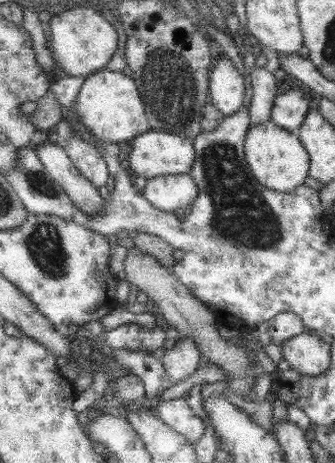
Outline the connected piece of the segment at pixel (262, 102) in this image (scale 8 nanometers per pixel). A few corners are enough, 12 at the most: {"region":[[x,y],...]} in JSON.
{"region":[[265,68],[250,74],[252,124],[268,122],[279,87]]}

